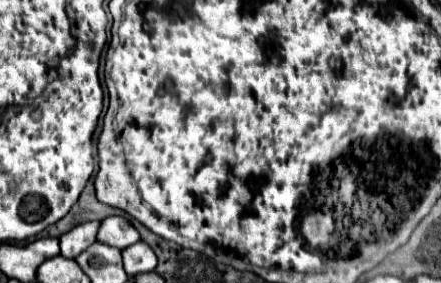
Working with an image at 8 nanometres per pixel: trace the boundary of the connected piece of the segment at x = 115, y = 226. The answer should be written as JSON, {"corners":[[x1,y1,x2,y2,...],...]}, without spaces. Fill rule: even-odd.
{"corners":[[107,217,99,225,97,241,117,249,125,249,139,241,139,233,125,217]]}

